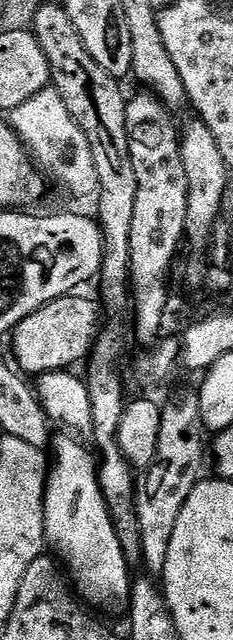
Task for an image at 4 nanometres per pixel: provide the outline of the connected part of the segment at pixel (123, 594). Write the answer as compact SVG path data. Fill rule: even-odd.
M58 434L52 439L54 459L52 455L46 486L47 544L51 548L54 546L53 554L67 568L71 567L69 578L77 594L91 608L99 607L110 615L118 615L123 610L123 614L130 605L131 568L124 557L110 510L102 496L95 452L89 446L86 448L82 444L85 442L73 434Z

